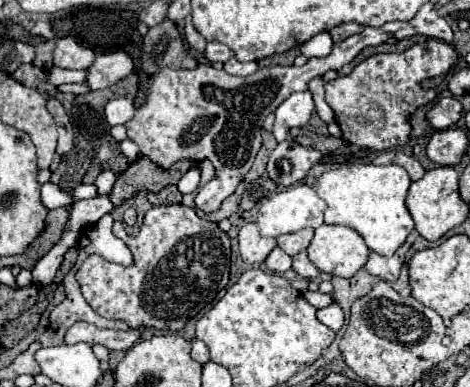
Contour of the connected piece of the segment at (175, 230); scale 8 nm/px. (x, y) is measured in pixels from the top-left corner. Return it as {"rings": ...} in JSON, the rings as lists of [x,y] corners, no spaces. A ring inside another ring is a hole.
{"rings":[[[151,207],[135,237],[125,233],[121,221],[113,223],[113,235],[129,245],[135,265],[123,267],[89,255],[75,275],[87,303],[105,319],[123,319],[133,329],[143,325],[175,333],[227,287],[231,241],[217,223],[201,219],[191,207]]]}

